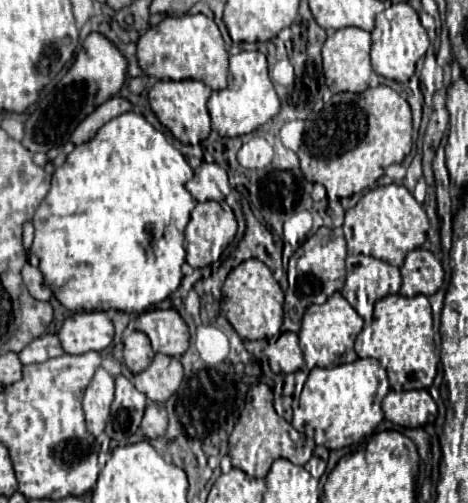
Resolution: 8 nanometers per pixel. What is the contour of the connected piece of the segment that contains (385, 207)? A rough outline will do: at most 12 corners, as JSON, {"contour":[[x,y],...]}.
{"contour":[[377,186],[345,212],[349,254],[393,266],[427,238],[405,186]]}

